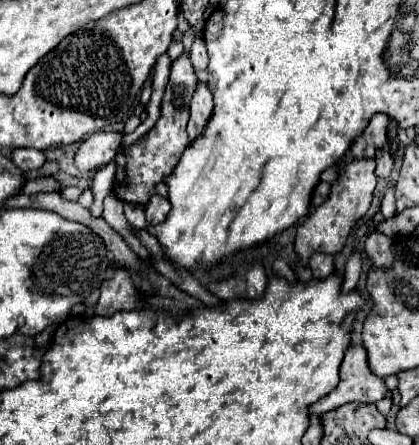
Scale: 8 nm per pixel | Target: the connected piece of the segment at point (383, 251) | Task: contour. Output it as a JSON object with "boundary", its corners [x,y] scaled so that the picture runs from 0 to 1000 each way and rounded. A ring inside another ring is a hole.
{"boundary":[[[885,521],[871,544],[871,566],[881,571],[890,598],[933,598],[938,566],[933,566],[933,535],[909,521]]]}

